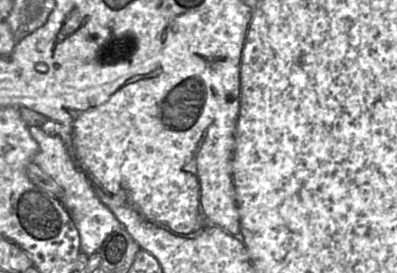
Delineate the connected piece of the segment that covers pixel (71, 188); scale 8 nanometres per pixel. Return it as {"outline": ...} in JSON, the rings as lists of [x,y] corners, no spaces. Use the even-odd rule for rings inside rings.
{"outline":[[[36,126],[29,127],[29,132],[39,146],[33,162],[62,188],[62,205],[69,213],[80,235],[80,253],[90,256],[99,252],[106,237],[115,230],[121,229],[121,222],[96,194],[87,176],[75,167],[64,142],[58,135],[50,137]]]}

